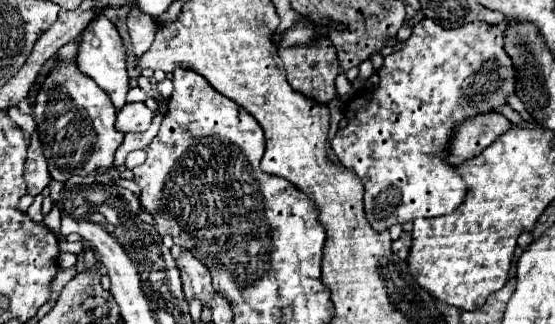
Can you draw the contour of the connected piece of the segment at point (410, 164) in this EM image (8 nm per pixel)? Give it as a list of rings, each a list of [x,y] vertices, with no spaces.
[[[423,19],[421,23],[417,23],[417,25],[413,27],[411,37],[401,43],[401,49],[395,51],[393,55],[385,57],[385,65],[383,65],[383,69],[379,71],[379,79],[381,79],[381,83],[379,83],[377,89],[373,89],[373,91],[367,91],[367,89],[365,89],[365,91],[359,91],[359,93],[347,103],[347,107],[345,107],[345,117],[349,119],[349,123],[347,123],[345,129],[339,129],[339,131],[337,131],[337,135],[335,135],[333,141],[331,141],[331,149],[333,149],[333,153],[337,155],[337,159],[341,161],[341,165],[355,169],[355,173],[357,173],[359,179],[363,181],[363,185],[365,185],[365,215],[367,215],[367,221],[369,221],[369,225],[371,225],[375,231],[381,233],[381,231],[387,231],[387,229],[389,229],[391,225],[395,225],[395,223],[401,223],[401,225],[403,225],[403,223],[415,221],[415,219],[419,219],[419,217],[441,217],[441,215],[449,215],[449,213],[453,213],[453,211],[461,205],[461,201],[463,201],[463,197],[465,197],[465,193],[467,193],[467,187],[465,187],[465,181],[461,179],[461,175],[457,173],[457,169],[451,167],[451,165],[447,165],[447,161],[445,161],[445,157],[447,157],[447,141],[449,141],[449,137],[451,137],[451,133],[453,133],[453,129],[455,129],[457,123],[465,121],[465,119],[471,117],[471,115],[489,113],[491,109],[505,105],[507,97],[515,91],[515,69],[513,69],[511,59],[509,59],[507,53],[503,51],[503,27],[475,21],[475,23],[467,23],[467,25],[459,27],[459,29],[443,29],[443,27],[437,25],[435,21]]]

